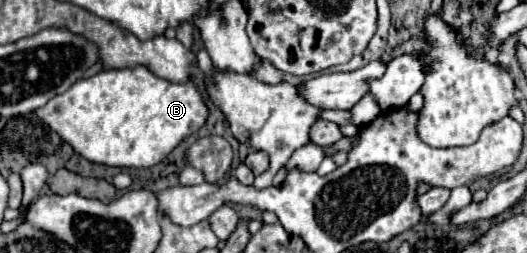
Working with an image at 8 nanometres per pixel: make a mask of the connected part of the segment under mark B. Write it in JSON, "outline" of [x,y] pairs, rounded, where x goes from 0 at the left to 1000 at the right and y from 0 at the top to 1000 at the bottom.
{"outline":[[[254,261],[194,277],[175,308],[148,316],[133,356],[76,419],[68,451],[171,640],[285,664],[307,640],[353,538],[376,522],[398,435],[368,308],[334,332],[288,292],[277,261]]]}

